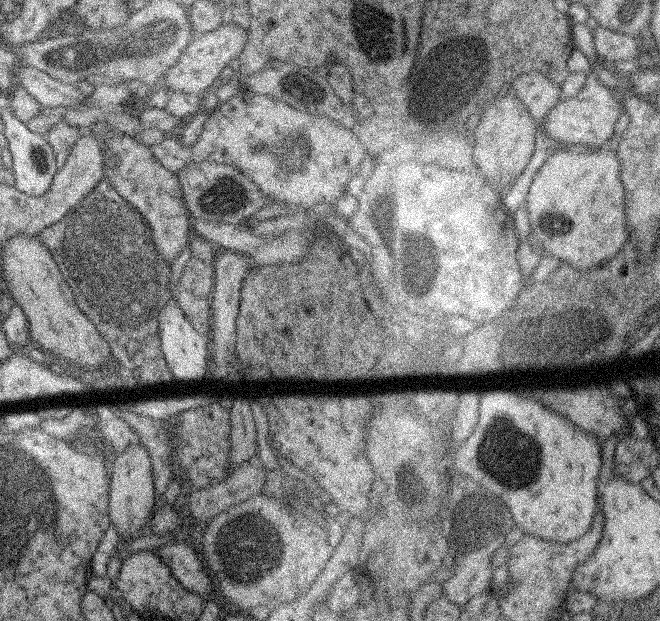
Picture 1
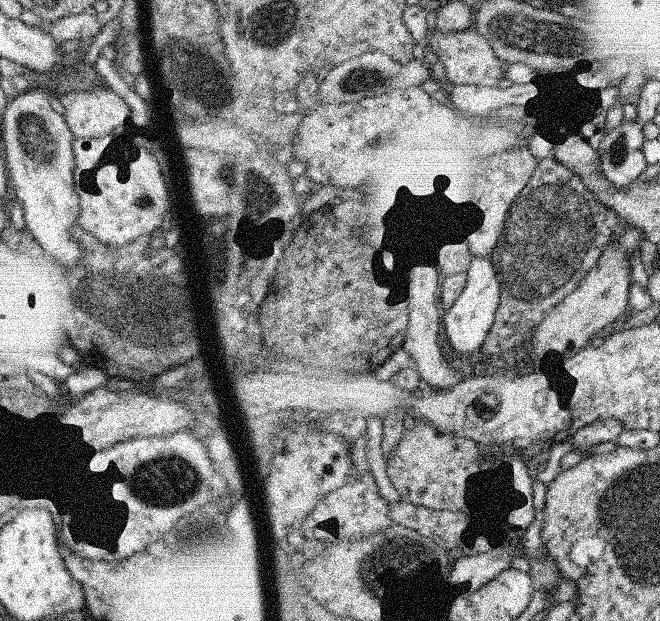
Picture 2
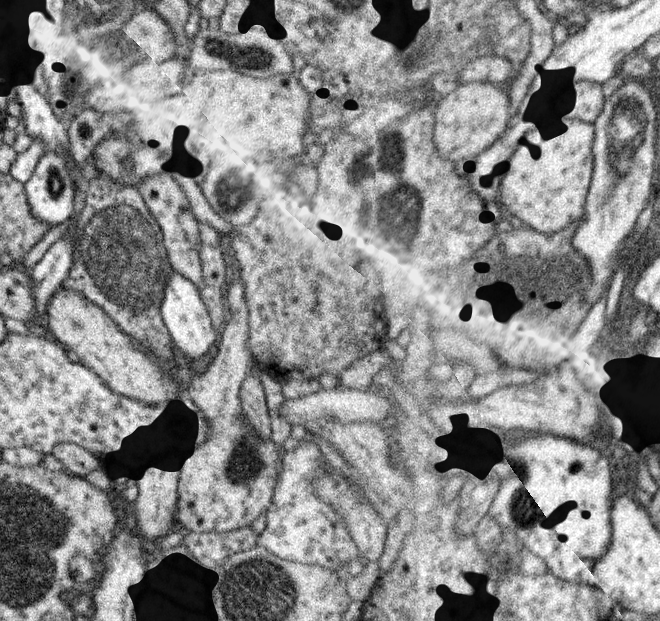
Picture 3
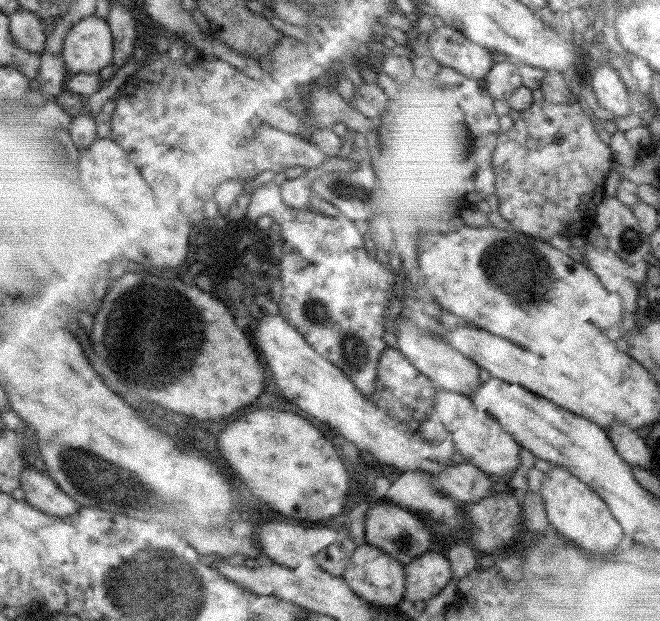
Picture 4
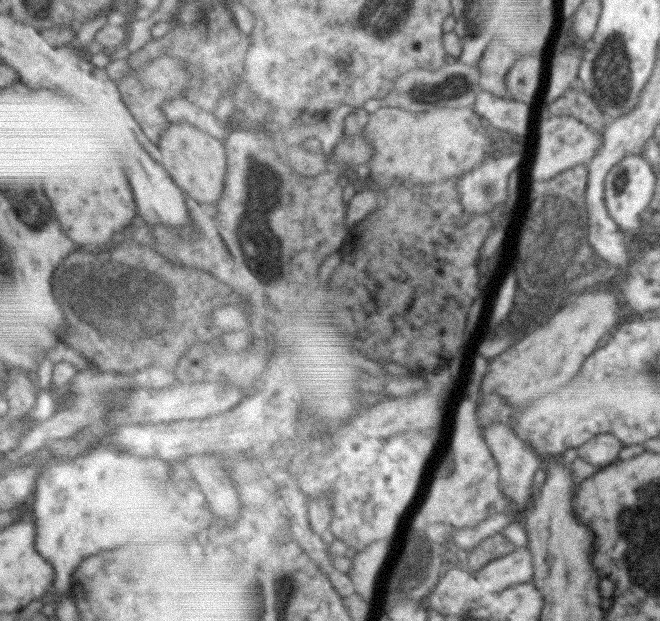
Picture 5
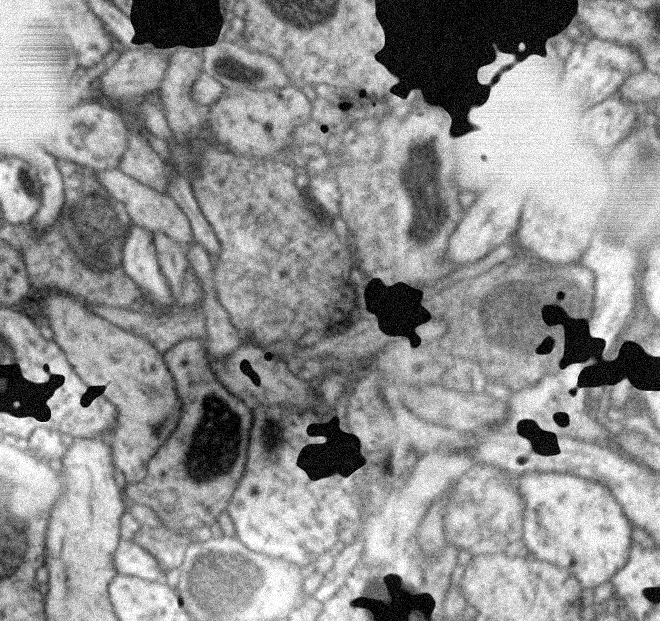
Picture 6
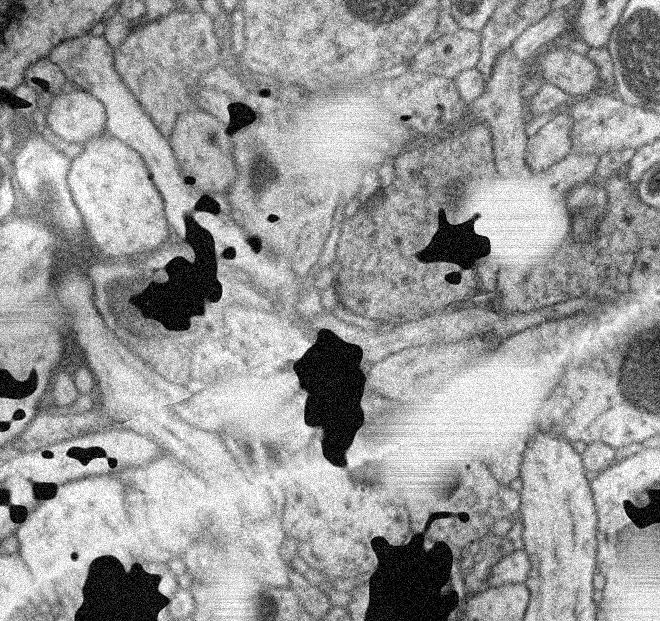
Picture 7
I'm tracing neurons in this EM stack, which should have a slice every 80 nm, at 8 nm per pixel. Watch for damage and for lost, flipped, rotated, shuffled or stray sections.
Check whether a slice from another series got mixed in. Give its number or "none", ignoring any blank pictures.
4

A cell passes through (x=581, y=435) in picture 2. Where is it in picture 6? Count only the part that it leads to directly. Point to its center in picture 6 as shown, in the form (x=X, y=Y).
(x=44, y=443)

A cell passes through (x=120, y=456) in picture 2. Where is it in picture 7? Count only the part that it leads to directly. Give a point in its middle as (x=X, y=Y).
(x=78, y=526)

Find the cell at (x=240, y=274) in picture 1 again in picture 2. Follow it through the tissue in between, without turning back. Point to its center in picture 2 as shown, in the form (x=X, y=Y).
(x=420, y=340)

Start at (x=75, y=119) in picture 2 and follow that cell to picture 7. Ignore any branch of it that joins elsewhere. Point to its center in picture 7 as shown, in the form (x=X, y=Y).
(x=75, y=117)

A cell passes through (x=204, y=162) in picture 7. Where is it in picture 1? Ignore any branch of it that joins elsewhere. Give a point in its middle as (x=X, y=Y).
(x=506, y=138)

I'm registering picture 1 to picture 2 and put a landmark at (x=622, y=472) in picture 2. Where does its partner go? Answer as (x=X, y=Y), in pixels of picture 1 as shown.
(x=25, y=454)

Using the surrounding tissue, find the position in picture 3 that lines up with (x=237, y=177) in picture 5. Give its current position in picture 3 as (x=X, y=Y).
(x=423, y=141)

